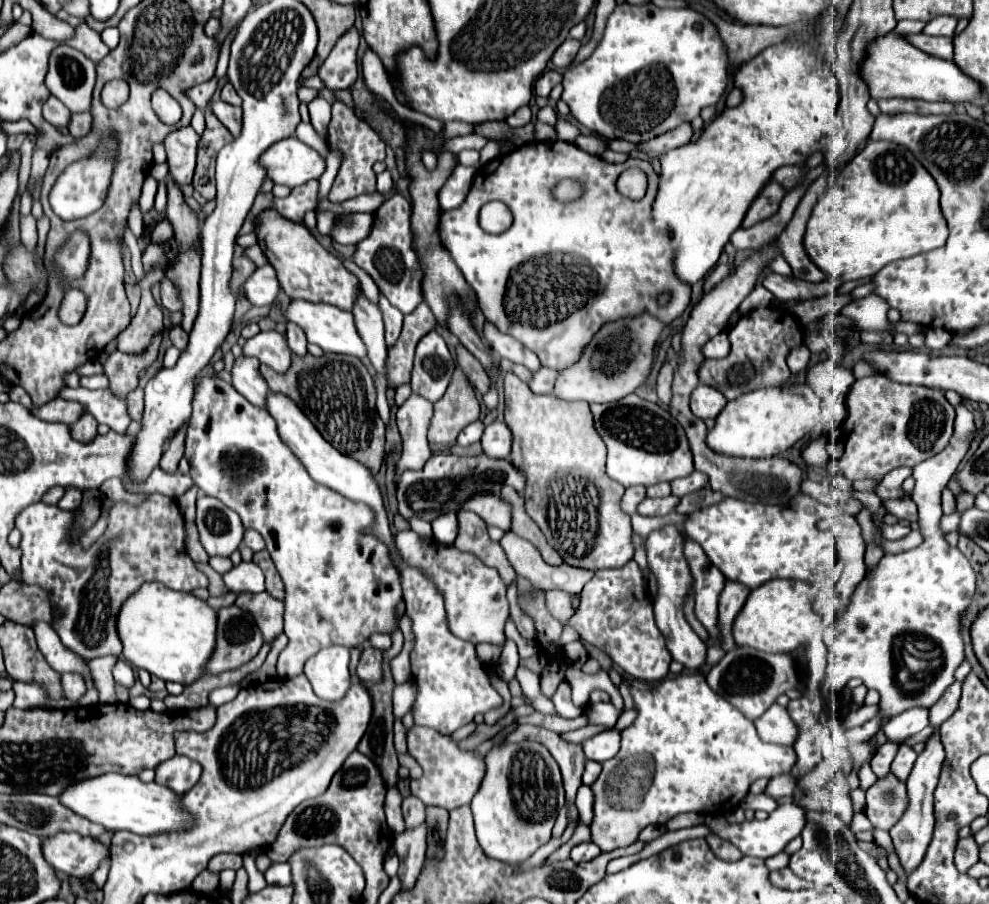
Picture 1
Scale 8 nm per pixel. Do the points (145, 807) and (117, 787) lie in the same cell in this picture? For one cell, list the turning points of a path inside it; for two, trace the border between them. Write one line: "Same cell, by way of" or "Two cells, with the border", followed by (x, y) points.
Same cell, by way of (131, 794)

